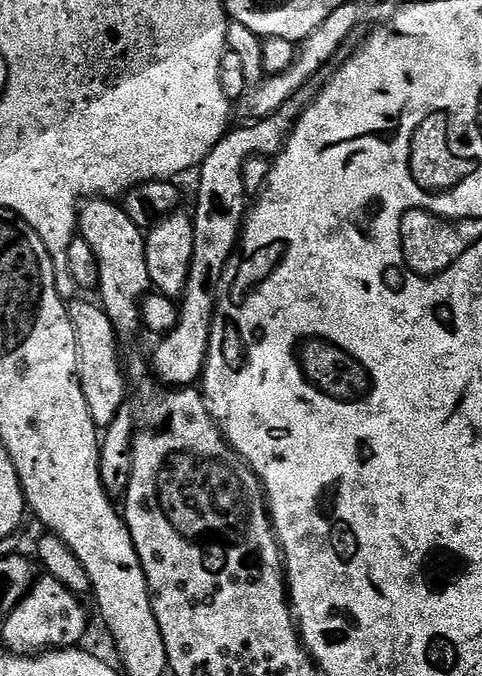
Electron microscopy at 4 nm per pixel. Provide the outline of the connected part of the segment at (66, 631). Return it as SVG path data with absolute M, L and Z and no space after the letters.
M44 574L32 585L24 600L8 617L3 620L4 628L3 643L11 651L17 654L39 654L45 650L55 650L58 648L70 648L81 643L80 639L84 636L84 631L88 628L88 612L83 608L81 597L74 595L62 582L58 582L53 576Z

